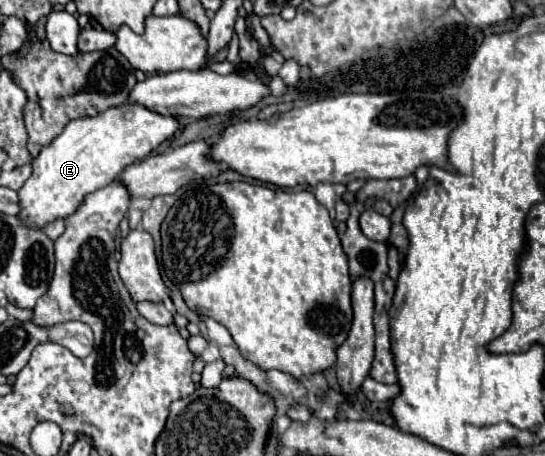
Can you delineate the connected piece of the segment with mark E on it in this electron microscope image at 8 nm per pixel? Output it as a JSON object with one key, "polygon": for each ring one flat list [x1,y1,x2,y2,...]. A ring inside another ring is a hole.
{"polygon":[[137,102,109,108,93,118,71,120,33,160,33,174,17,190,21,208,17,218,29,228,45,228,57,218,65,220,81,206,87,194,105,188,127,166,149,156,161,142,169,140,177,128,177,116,157,114]]}

